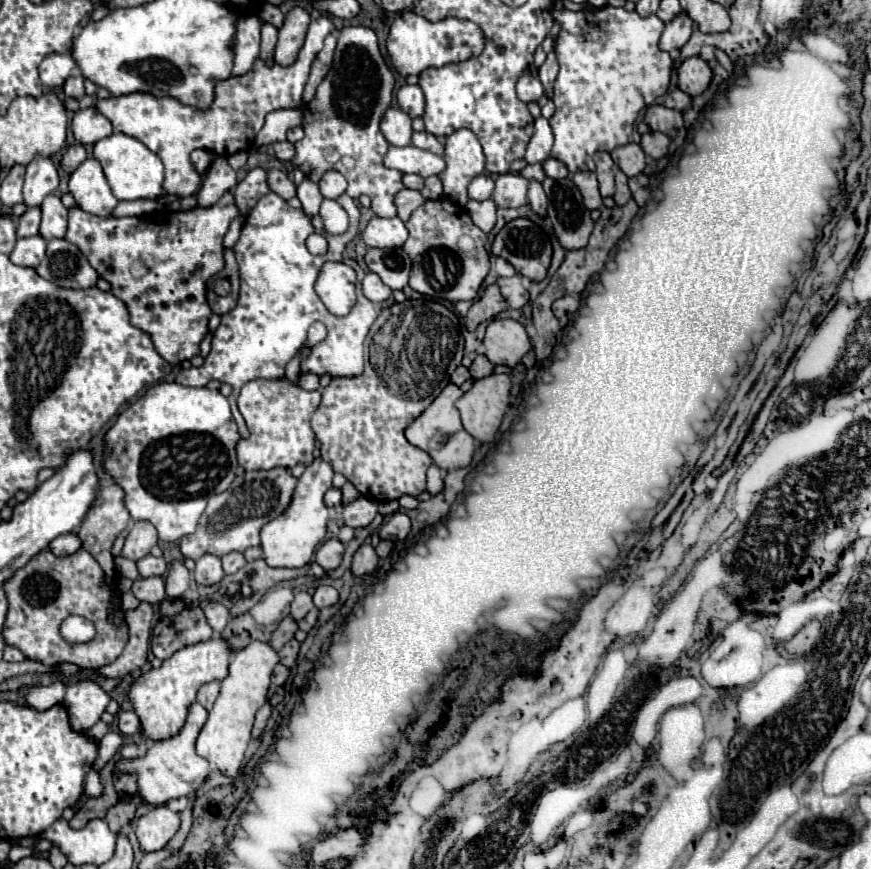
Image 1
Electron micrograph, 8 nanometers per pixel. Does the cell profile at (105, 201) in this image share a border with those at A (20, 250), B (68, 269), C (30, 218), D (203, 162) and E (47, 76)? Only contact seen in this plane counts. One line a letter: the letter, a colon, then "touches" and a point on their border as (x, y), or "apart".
A: apart
B: apart
C: apart
D: apart
E: apart

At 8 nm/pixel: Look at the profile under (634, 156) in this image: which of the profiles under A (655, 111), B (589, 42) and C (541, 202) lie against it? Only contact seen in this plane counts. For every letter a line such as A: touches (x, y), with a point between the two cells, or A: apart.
A: apart
B: touches (620, 145)
C: apart

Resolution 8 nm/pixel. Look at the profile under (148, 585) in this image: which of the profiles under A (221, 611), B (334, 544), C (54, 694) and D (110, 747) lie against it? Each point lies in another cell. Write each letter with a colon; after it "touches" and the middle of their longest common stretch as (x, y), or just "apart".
A: apart
B: apart
C: apart
D: apart

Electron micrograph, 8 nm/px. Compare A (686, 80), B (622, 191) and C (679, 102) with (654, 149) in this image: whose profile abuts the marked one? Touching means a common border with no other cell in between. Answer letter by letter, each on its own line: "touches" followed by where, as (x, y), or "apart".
A: apart
B: apart
C: apart

